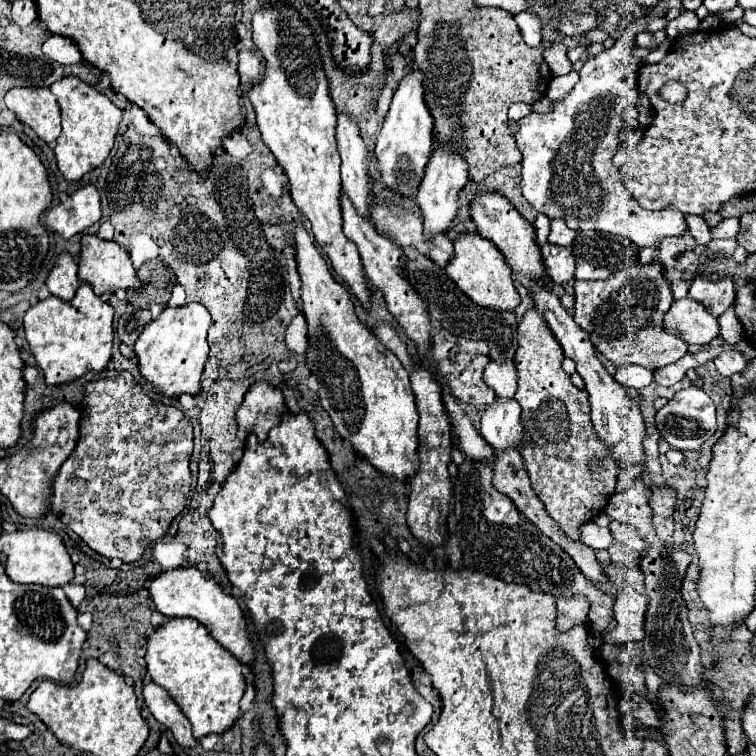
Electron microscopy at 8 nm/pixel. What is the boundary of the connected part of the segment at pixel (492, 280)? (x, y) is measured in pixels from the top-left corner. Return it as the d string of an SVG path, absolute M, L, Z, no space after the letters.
M461 232L453 240L453 258L447 262L445 272L479 306L495 310L515 310L515 306L519 304L519 294L511 278L513 270L505 262L501 250L479 232Z

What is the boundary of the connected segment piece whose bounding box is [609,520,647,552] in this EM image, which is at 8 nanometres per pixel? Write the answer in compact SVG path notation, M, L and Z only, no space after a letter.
M611 522L611 526L609 526L609 530L613 532L613 536L619 540L619 542L625 542L627 546L631 546L631 548L635 548L637 552L645 552L647 548L647 542L637 534L637 530L633 528L633 526L629 526L629 524L621 524L621 522Z

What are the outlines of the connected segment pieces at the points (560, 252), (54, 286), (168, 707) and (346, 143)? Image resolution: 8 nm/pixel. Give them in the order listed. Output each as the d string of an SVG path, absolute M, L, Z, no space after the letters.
M545 244L541 248L541 256L543 256L543 266L547 276L555 282L555 284L565 284L573 280L573 272L575 272L575 258L571 254L569 248L561 248L561 246L553 246L553 244Z
M61 252L57 258L57 264L47 276L47 288L53 296L61 300L71 300L79 288L77 280L77 264L69 252Z
M145 680L143 682L143 698L145 698L147 708L155 716L155 720L165 724L183 748L197 746L197 740L191 734L191 724L187 722L187 716L171 700L171 696L167 694L167 690L163 686L157 686L155 682Z
M337 112L337 150L341 154L341 184L361 216L369 216L369 182L365 156L367 148L359 134L355 118L347 112Z

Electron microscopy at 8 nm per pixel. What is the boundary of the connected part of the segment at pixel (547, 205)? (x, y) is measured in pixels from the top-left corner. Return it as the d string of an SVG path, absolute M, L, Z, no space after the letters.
M625 38L617 40L609 50L603 50L597 56L591 56L581 72L575 88L559 102L553 102L553 110L547 114L529 114L519 120L519 132L515 134L517 146L523 152L521 160L521 188L523 196L529 200L537 212L543 212L547 218L561 218L573 230L601 230L617 236L631 238L637 246L657 246L657 242L665 236L677 236L687 230L687 222L681 212L673 206L665 206L663 210L647 210L643 208L625 186L621 186L621 172L613 164L613 156L619 150L619 132L625 126L623 110L639 98L637 88L637 70L641 66L641 58L631 54L633 44Z

